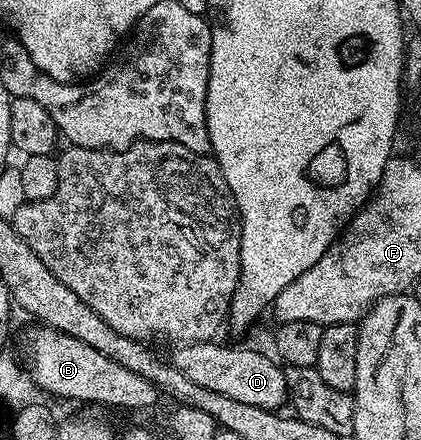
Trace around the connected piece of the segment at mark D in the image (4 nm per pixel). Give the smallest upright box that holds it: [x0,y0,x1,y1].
[170,341,289,412]

